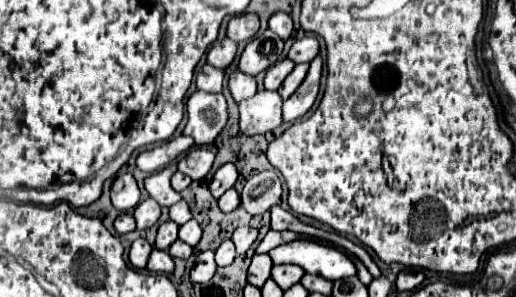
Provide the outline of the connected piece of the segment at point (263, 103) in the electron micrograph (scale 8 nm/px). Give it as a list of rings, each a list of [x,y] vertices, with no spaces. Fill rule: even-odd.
[[[259,91],[255,97],[239,103],[239,125],[243,135],[259,135],[277,129],[283,123],[281,117],[283,99],[277,91]]]

